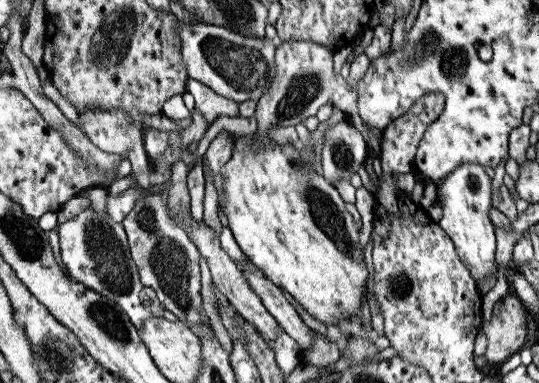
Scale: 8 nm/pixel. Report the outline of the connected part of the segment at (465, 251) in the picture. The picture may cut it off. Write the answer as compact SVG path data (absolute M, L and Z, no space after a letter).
M465 163L459 165L453 173L449 173L441 185L435 187L441 197L441 211L443 217L439 225L449 233L449 237L455 241L455 247L459 251L459 259L463 265L471 269L471 275L475 277L475 283L483 281L491 273L497 271L495 265L495 223L491 221L489 213L491 209L491 177L485 175L481 163Z

